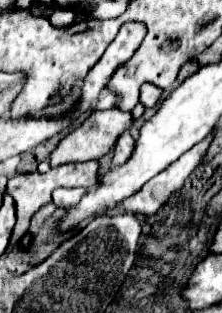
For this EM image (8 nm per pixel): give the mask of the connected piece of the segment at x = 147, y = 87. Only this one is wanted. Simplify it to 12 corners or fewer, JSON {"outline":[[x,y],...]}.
{"outline":[[154,84],[140,88],[140,100],[146,108],[156,106],[162,96],[162,88]]}

